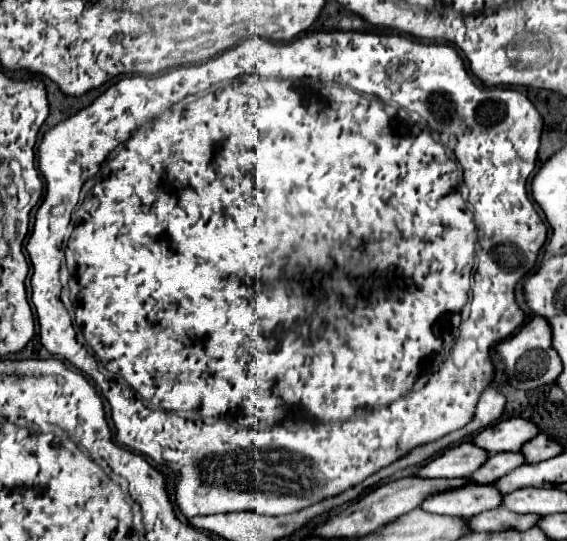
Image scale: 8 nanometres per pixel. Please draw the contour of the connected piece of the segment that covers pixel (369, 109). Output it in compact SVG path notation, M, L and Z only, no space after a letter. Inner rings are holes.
M340 30L330 32L314 31L314 34L307 33L302 38L294 40L292 44L274 44L274 42L264 42L258 36L250 36L250 38L242 40L238 46L226 50L224 54L220 54L216 58L210 58L208 62L196 62L196 64L198 65L182 64L182 66L174 66L174 68L168 68L168 70L164 70L160 74L154 74L154 76L126 76L126 78L118 80L116 84L112 84L94 104L90 104L88 108L80 110L78 114L74 114L72 118L60 122L58 126L54 126L52 130L48 130L44 134L44 138L42 138L42 142L38 146L38 168L44 174L44 180L46 180L46 196L44 196L44 202L40 204L40 208L36 212L36 222L34 222L34 228L32 228L32 236L30 236L28 246L26 246L28 248L28 254L30 254L32 268L34 268L34 274L32 274L32 302L36 306L36 314L38 314L38 322L40 322L40 342L44 344L44 348L50 354L54 354L56 358L60 356L60 360L66 360L72 366L76 366L82 372L86 372L102 388L102 392L104 392L104 396L106 396L106 400L110 402L110 408L112 408L112 422L114 422L114 428L116 428L116 440L122 446L126 446L130 450L136 450L142 456L152 458L158 466L166 466L168 472L172 472L172 476L174 476L174 488L176 488L176 504L178 504L180 512L186 518L192 518L192 516L208 516L208 514L224 514L224 512L244 512L244 510L258 512L258 514L266 514L266 516L282 516L282 514L290 514L290 512L296 512L300 508L306 508L310 504L316 504L316 502L320 502L324 498L336 496L336 494L340 494L340 492L344 492L344 490L360 484L366 476L370 476L370 474L378 472L380 468L392 464L394 460L398 460L400 456L404 456L412 448L416 448L420 444L426 444L426 442L432 442L436 438L442 438L448 432L458 430L464 424L468 424L468 420L472 420L474 406L478 402L480 392L484 388L488 388L488 384L494 378L494 366L490 362L490 350L492 350L492 346L496 346L498 342L506 340L522 324L522 320L524 320L524 314L522 314L522 310L518 308L518 304L514 300L514 288L522 280L522 276L526 276L534 268L536 258L538 258L538 252L540 252L542 244L546 242L548 228L542 222L542 218L538 216L538 212L536 212L536 208L534 208L534 204L532 204L532 200L528 196L528 190L526 190L528 176L532 174L532 170L536 166L536 154L538 154L540 134L542 134L542 118L540 118L538 110L532 106L532 102L522 92L508 90L508 88L484 88L484 86L476 86L472 82L472 78L466 74L464 62L456 54L454 48L450 48L446 44L420 43L410 39L410 37L399 34L370 34L370 32L346 32ZM298 78L316 78L316 80L322 80L322 82L336 82L336 84L332 84L332 86L290 86L290 84L322 84L322 82L316 82L316 80L298 80ZM216 82L223 82L225 84L224 86L220 86L220 88L210 90L211 86L216 84ZM196 92L200 92L204 96L200 96L200 98L189 96L186 98L188 94L196 94ZM120 144L122 144L122 150L118 152L118 156L112 158L112 160L108 160L108 156L112 154L112 150L118 148ZM104 160L108 160L108 166L104 168L102 176L96 178L96 182L88 190L84 190L84 196L82 196L82 202L80 202L80 188L84 186L84 180L90 180L92 176L96 176L96 172L100 170L100 164ZM456 160L462 166L468 166L468 190L472 192L472 208L476 212L476 228L474 228L474 216L466 208L466 202L462 200L460 190L458 190L460 172L458 172L458 166L456 166L458 162ZM68 220L72 220L72 228L74 230L72 230L72 236L70 236L70 240L66 242L66 248L64 248L64 240L66 240L66 234L68 234ZM476 230L478 230L478 236L480 236L480 250L476 252L478 268L474 270L472 268L474 266L474 250L476 250L476 240L478 240L476 238ZM64 254L66 254L66 268L72 272L72 280L68 282L68 286L70 286L70 298L72 298L72 302L76 306L74 322L76 322L78 330L82 332L82 336L86 338L86 342L96 352L98 360L102 360L102 364L110 372L114 372L116 376L120 376L130 387L116 380L104 378L104 374L98 370L96 356L92 354L92 350L84 348L84 342L78 340L78 336L76 336L76 332L72 328L72 320L68 320L70 314L68 314L68 310L64 308L64 304L60 300L60 292L62 292L62 284L60 284L60 260L64 260ZM470 290L472 290L472 300L468 296ZM458 342L464 344L464 362L456 362L456 354L454 352L456 352L456 344ZM133 390L138 396L142 396L144 400L152 402L156 408L162 408L162 404L170 404L172 408L166 408L166 410L172 410L172 412L160 412L160 410L148 410L148 408L144 408L144 404L140 404L140 398L135 395Z

